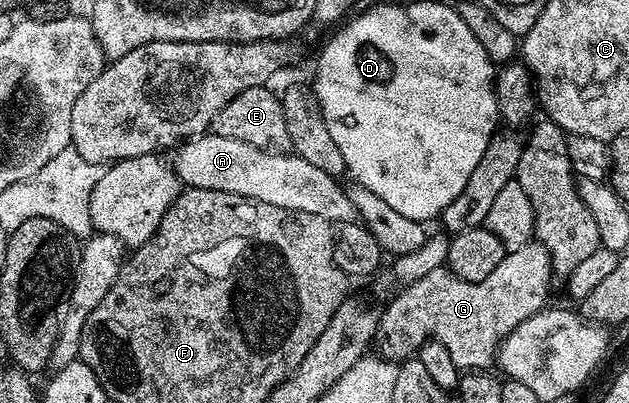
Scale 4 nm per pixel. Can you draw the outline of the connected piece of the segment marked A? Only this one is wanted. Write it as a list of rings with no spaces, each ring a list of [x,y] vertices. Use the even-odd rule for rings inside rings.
[[[214,131],[184,140],[175,151],[173,168],[184,186],[192,189],[229,191],[242,197],[251,197],[255,201],[273,203],[277,207],[309,211],[313,215],[321,215],[332,223],[356,220],[357,212],[353,203],[349,203],[346,188],[342,184],[339,186],[339,181],[334,176],[321,171],[321,167],[313,167],[313,163],[305,163],[303,157],[296,157],[290,152],[262,149],[256,145],[241,143],[241,139],[222,137]]]

